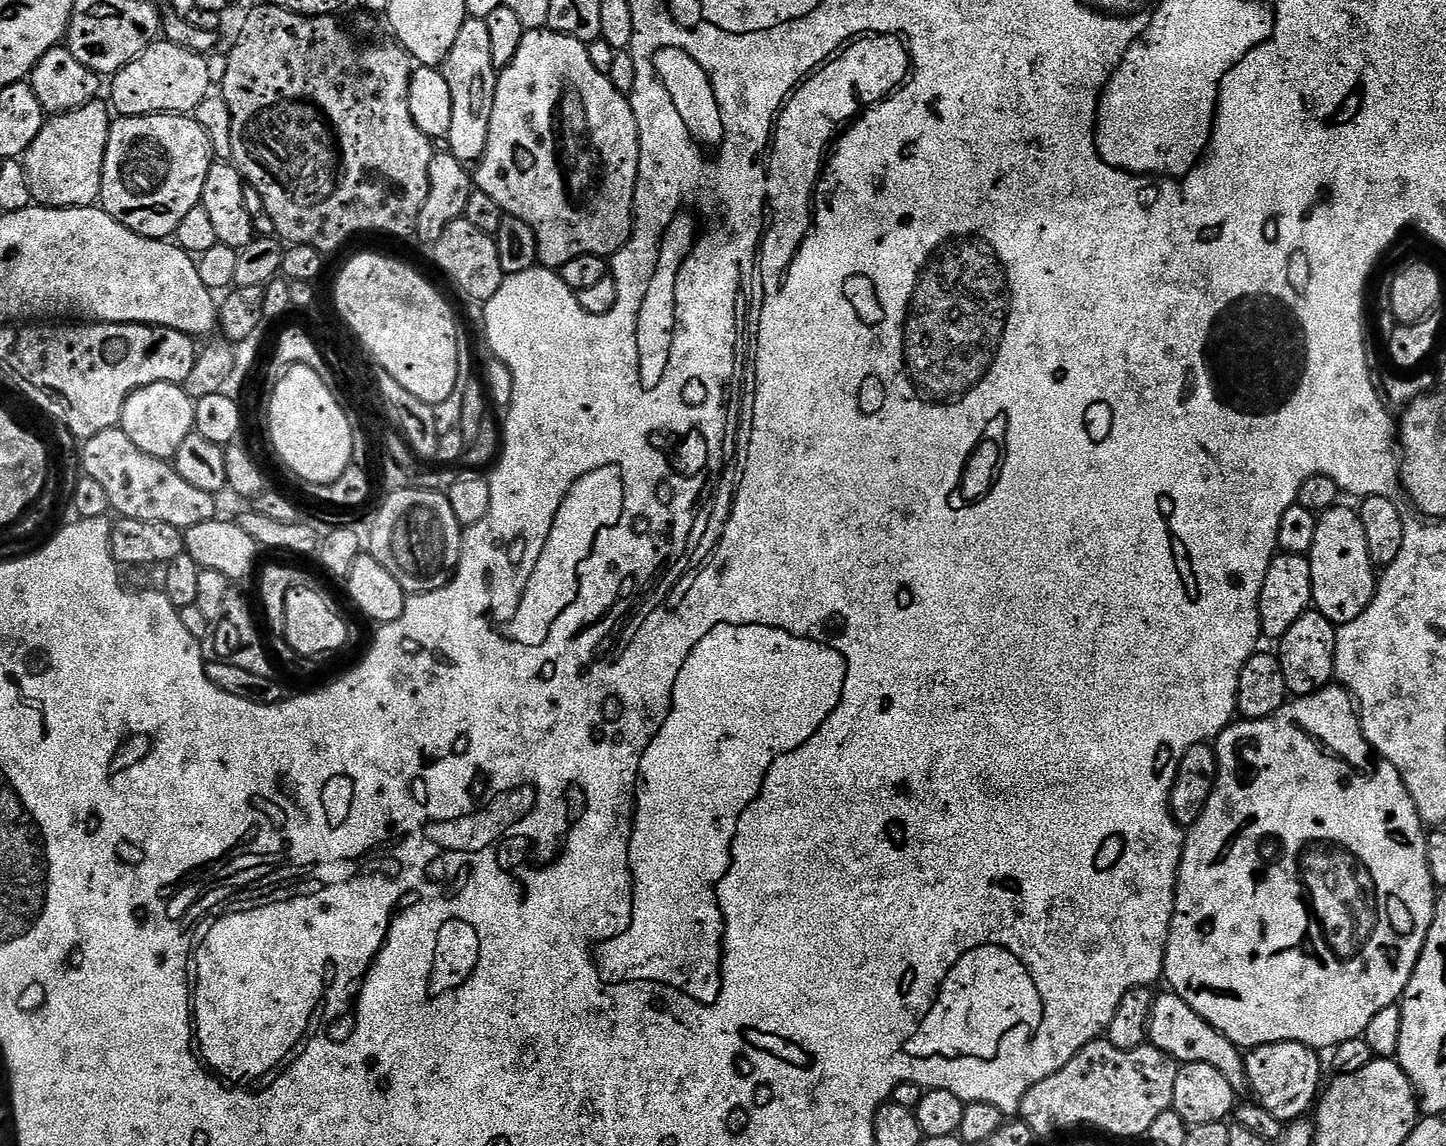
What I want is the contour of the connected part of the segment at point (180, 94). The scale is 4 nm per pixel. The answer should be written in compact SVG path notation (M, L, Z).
M157 42L111 77L113 109L120 116L162 116L195 113L213 87L206 71L206 59L177 44Z

